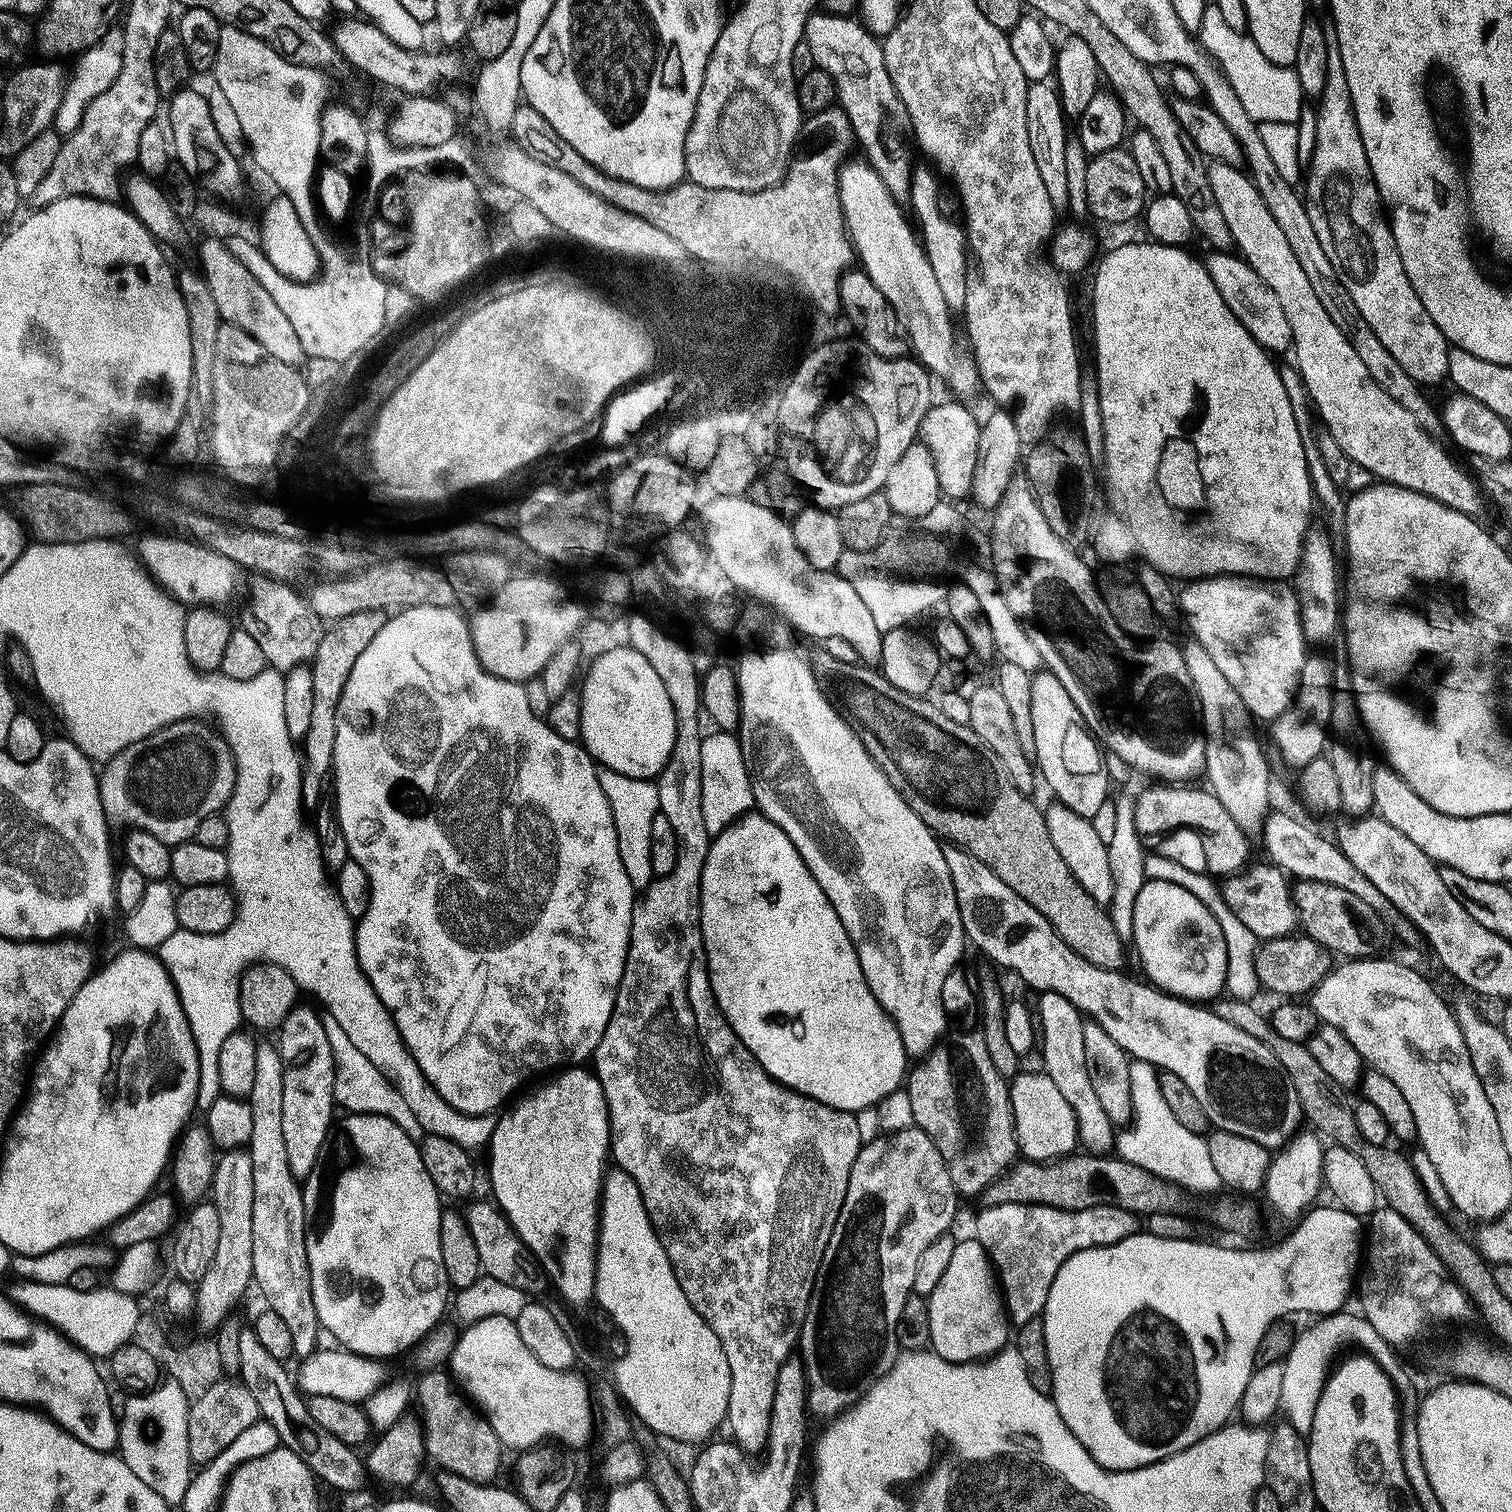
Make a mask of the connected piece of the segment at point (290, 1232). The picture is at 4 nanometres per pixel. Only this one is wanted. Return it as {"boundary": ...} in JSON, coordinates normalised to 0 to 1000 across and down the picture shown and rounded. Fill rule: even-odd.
{"boundary":[[[182,690],[172,690],[165,729],[168,734],[168,753],[165,761],[168,766],[168,847],[177,859],[177,864],[187,872],[194,882],[196,897],[203,898],[212,891],[213,879],[208,864],[208,853],[204,831],[204,806],[201,797],[202,786],[192,774],[189,752],[187,748],[187,733],[189,721],[189,704]]]}

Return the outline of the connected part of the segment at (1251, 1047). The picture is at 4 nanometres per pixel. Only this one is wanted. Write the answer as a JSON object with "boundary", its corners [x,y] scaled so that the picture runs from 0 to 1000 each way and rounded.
{"boundary":[[[625,558],[624,564],[626,565],[626,573],[628,573],[628,581],[631,583],[631,591],[634,594],[634,602],[636,604],[636,612],[638,618],[641,625],[643,624],[647,629],[649,630],[653,634],[657,635],[661,640],[665,640],[667,643],[670,643],[673,647],[677,651],[681,651],[683,653],[686,653],[686,657],[690,657],[696,656],[697,657],[702,657],[702,660],[705,660],[705,663],[708,663],[714,668],[720,675],[724,675],[726,679],[731,681],[734,684],[737,689],[739,689],[742,694],[746,696],[749,702],[755,704],[761,704],[763,706],[767,709],[773,709],[774,710],[779,710],[779,713],[782,713],[782,716],[784,716],[784,718],[787,718],[787,721],[790,721],[790,724],[796,733],[801,744],[805,747],[811,749],[818,750],[819,752],[827,753],[832,755],[837,760],[841,762],[846,761],[853,753],[858,751],[862,743],[862,739],[860,733],[858,722],[856,720],[856,716],[853,713],[848,704],[845,702],[843,697],[839,693],[835,690],[831,687],[828,687],[822,681],[819,681],[818,679],[815,679],[810,674],[806,673],[802,669],[801,666],[794,665],[791,663],[780,661],[778,659],[773,659],[772,656],[767,655],[767,653],[761,650],[754,648],[745,648],[743,642],[735,643],[731,640],[724,639],[721,636],[718,636],[718,634],[716,634],[710,628],[708,628],[705,626],[705,623],[697,615],[697,612],[689,604],[687,604],[687,602],[684,602],[684,599],[681,599],[681,597],[679,597],[679,594],[676,594],[671,589],[668,589],[668,586],[665,586],[665,583],[663,583],[663,581],[660,581],[660,578],[657,578],[657,575],[655,575],[655,573],[652,573],[652,570],[647,570],[647,567],[644,567],[638,561],[634,561],[631,558]]]}

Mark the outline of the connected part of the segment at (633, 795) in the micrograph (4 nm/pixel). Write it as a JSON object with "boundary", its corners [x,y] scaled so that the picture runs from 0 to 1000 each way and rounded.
{"boundary":[[[397,508],[398,523],[403,528],[403,536],[406,536],[406,546],[409,549],[409,562],[411,564],[411,573],[414,573],[414,578],[417,583],[422,589],[429,587],[432,583],[431,573],[430,573],[430,548],[433,547],[433,541],[437,539],[437,522],[431,516],[414,515],[414,512],[409,512],[403,508]]]}

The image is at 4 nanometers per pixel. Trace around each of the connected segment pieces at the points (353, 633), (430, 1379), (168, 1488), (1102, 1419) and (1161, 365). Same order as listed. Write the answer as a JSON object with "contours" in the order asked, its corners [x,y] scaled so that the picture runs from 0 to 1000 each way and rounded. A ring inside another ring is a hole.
{"contours":[[[[253,404],[241,405],[229,408],[220,412],[213,422],[208,437],[205,439],[208,446],[208,473],[205,477],[205,485],[200,490],[200,510],[201,512],[201,533],[204,536],[212,534],[212,526],[214,524],[214,515],[221,511],[221,491],[224,488],[224,464],[226,464],[226,459],[229,456],[229,451],[231,451],[231,446],[234,446],[234,440],[237,440],[237,435],[242,433],[245,425],[250,422],[250,419],[257,413],[257,408]]],[[[286,906],[276,915],[275,915],[275,929],[278,930],[278,940],[280,945],[280,952],[282,956],[282,964],[290,969],[290,971],[294,974],[303,975],[309,979],[316,982],[326,982],[332,970],[332,962],[333,957],[329,950],[329,947],[324,943],[322,937],[318,937],[315,932],[308,927],[302,919],[298,909],[293,906]]],[[[111,911],[95,923],[85,923],[83,935],[79,939],[78,960],[83,970],[86,970],[86,972],[89,972],[89,975],[91,975],[107,993],[112,996],[121,995],[128,977],[128,969],[126,964],[126,929],[118,914]]],[[[874,798],[868,798],[867,801],[855,812],[858,812],[855,813],[854,816],[851,818],[849,821],[845,823],[845,825],[841,825],[839,828],[819,828],[817,825],[806,825],[804,823],[794,823],[794,821],[793,819],[769,820],[765,817],[752,816],[748,817],[746,820],[743,820],[741,823],[735,823],[733,825],[724,825],[724,827],[718,827],[718,828],[710,829],[710,832],[708,832],[708,835],[705,835],[705,837],[702,837],[702,840],[700,840],[700,845],[697,845],[697,851],[693,854],[692,866],[689,871],[690,879],[692,880],[692,892],[694,893],[694,906],[696,907],[695,924],[698,927],[700,935],[702,935],[702,940],[705,940],[705,943],[708,943],[710,951],[713,951],[713,954],[716,954],[716,956],[718,956],[721,964],[724,964],[724,967],[726,967],[726,970],[729,970],[732,974],[749,974],[753,971],[763,970],[776,962],[782,962],[784,959],[787,959],[787,956],[790,956],[792,954],[800,951],[800,948],[803,948],[807,944],[813,944],[813,940],[815,938],[814,937],[815,936],[817,937],[818,935],[819,935],[820,928],[824,922],[824,917],[827,917],[827,911],[831,908],[833,892],[835,890],[836,886],[842,880],[843,877],[841,877],[841,875],[843,875],[843,873],[848,872],[849,870],[857,870],[859,868],[866,868],[868,872],[882,870],[884,868],[890,867],[890,866],[892,864],[892,856],[893,856],[894,854],[895,856],[896,850],[898,847],[898,839],[901,836],[901,826],[903,823],[903,810],[900,805],[896,804],[887,798],[882,798],[882,799],[873,798]]],[[[759,160],[759,161],[743,161],[741,164],[738,164],[728,175],[728,178],[725,180],[725,243],[728,245],[726,249],[727,259],[728,263],[729,276],[731,283],[731,307],[730,310],[733,312],[733,325],[738,330],[738,336],[741,338],[741,345],[731,346],[727,354],[722,361],[726,365],[728,372],[742,373],[747,369],[755,368],[756,372],[763,377],[766,377],[769,380],[774,382],[776,384],[783,384],[782,385],[790,385],[792,384],[798,384],[800,382],[830,382],[833,385],[852,385],[857,380],[860,374],[860,370],[862,366],[862,359],[865,355],[865,350],[868,349],[868,335],[869,335],[869,327],[868,325],[866,311],[864,310],[864,301],[862,297],[861,289],[858,286],[858,277],[856,276],[855,269],[853,267],[853,261],[848,254],[847,249],[847,243],[843,241],[842,236],[836,232],[836,229],[830,225],[813,208],[813,202],[806,194],[806,189],[803,189],[803,184],[800,184],[798,177],[794,175],[788,169],[788,166],[782,164],[772,164],[771,161]]]]}

